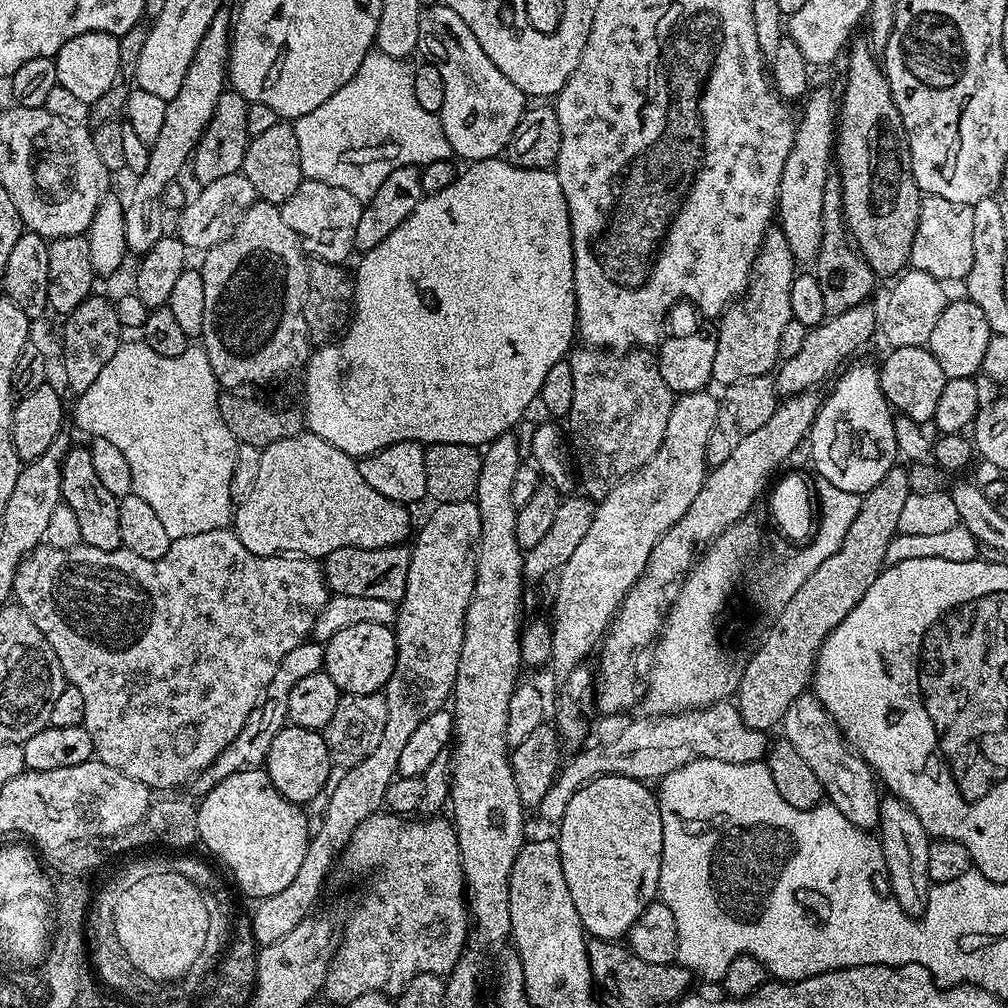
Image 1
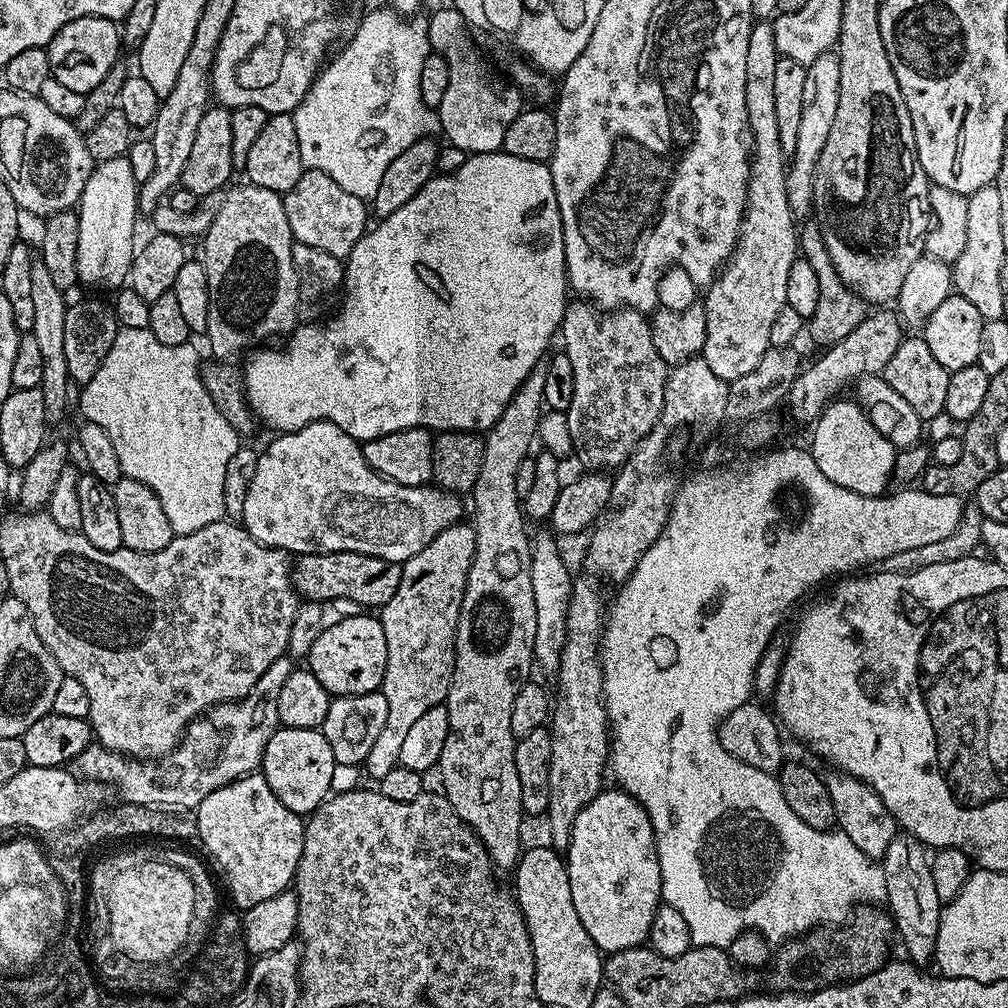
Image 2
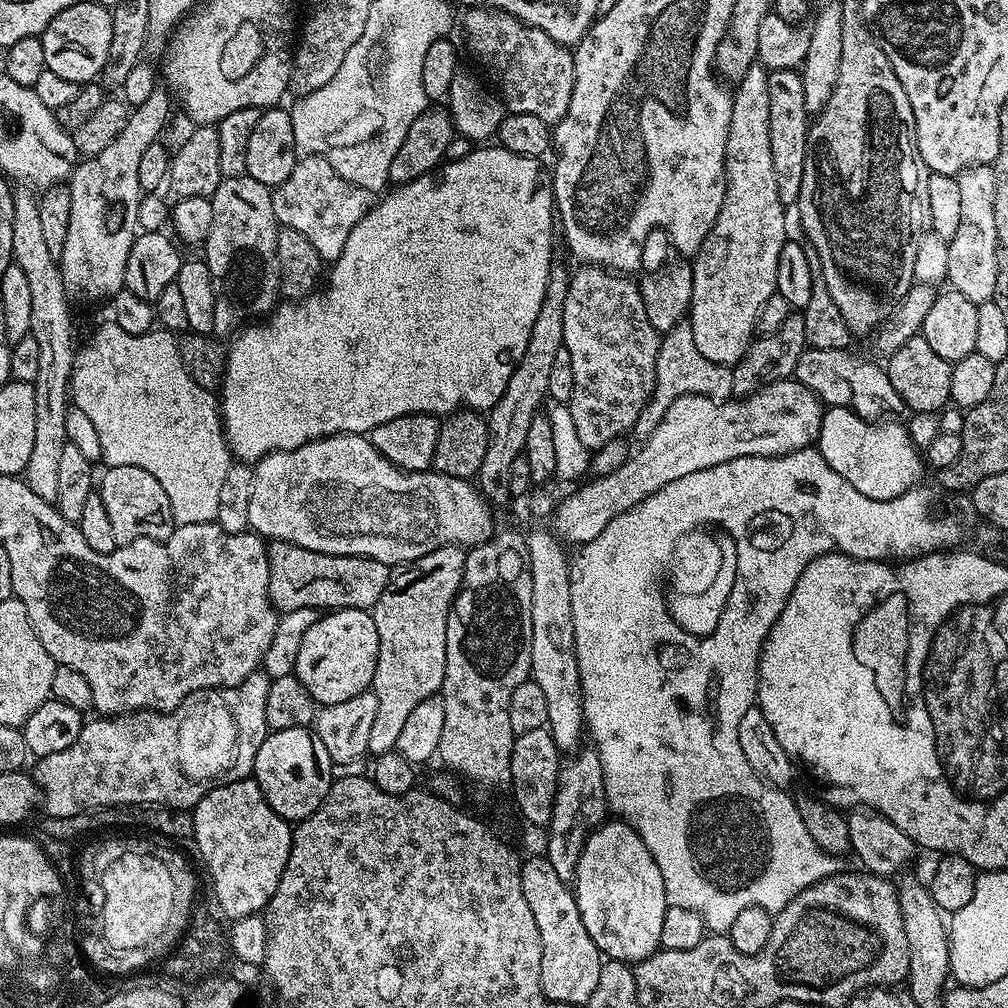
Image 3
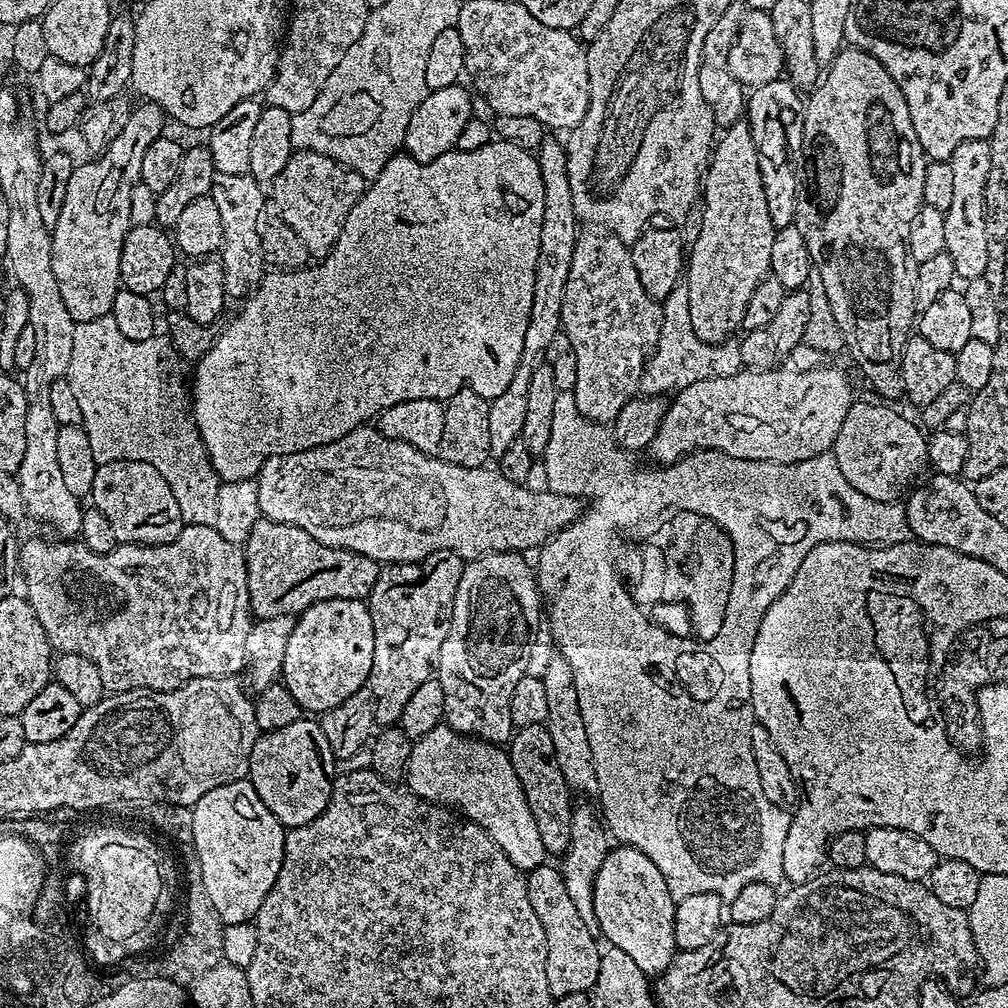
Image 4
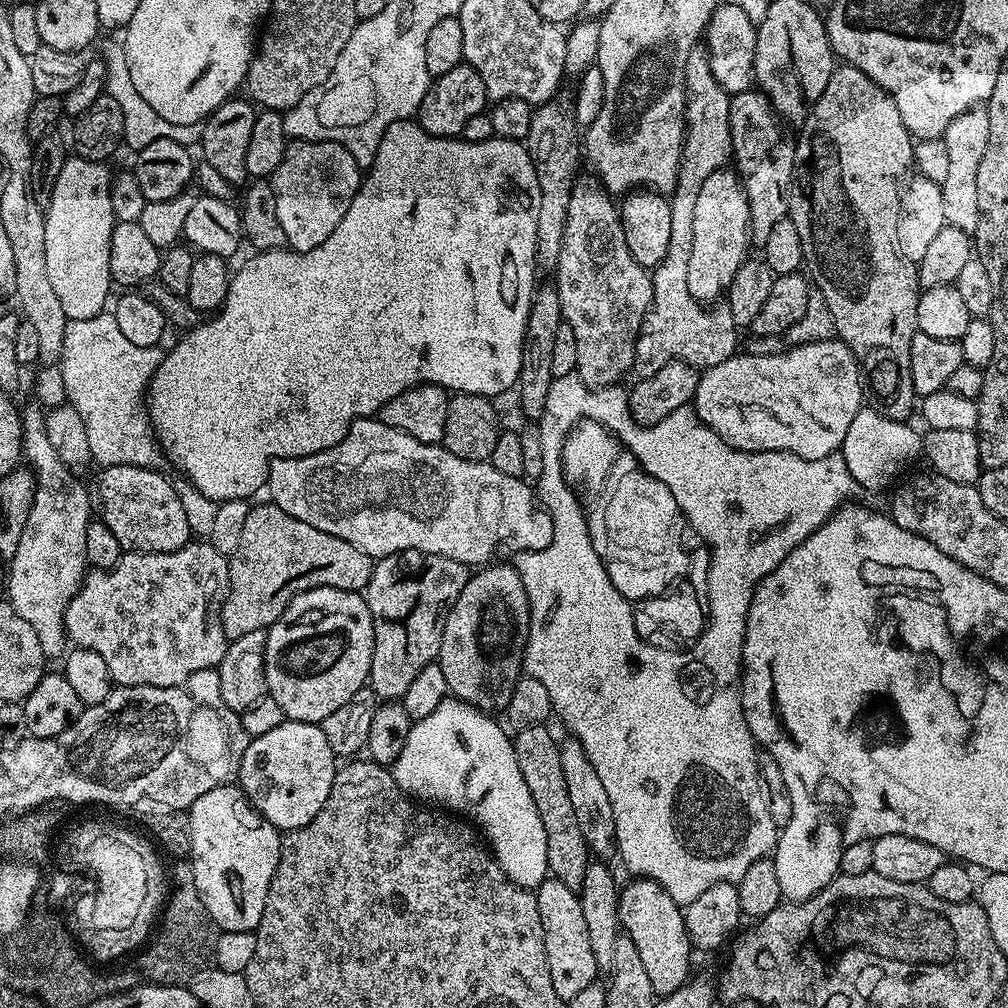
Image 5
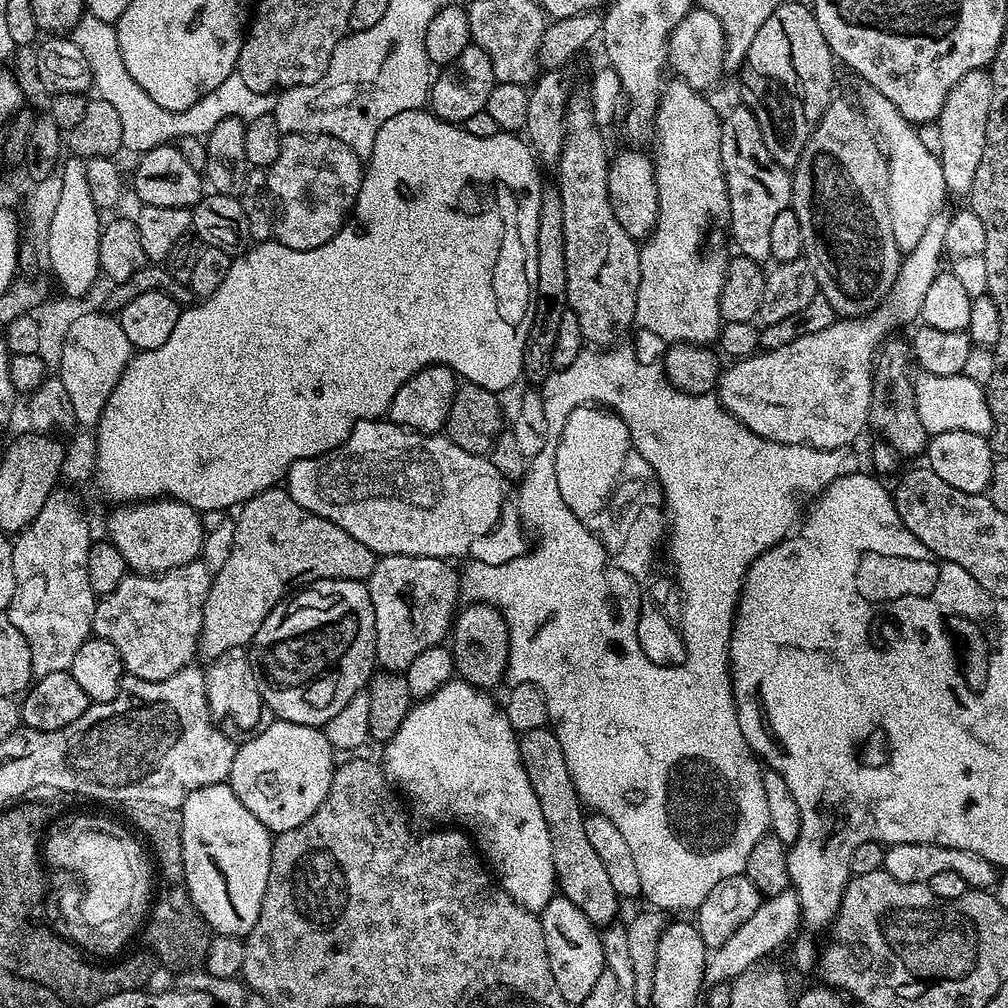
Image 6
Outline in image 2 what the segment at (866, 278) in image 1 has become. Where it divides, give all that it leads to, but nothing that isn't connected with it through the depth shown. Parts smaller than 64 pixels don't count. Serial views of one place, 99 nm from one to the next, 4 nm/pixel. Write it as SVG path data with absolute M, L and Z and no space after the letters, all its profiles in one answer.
M814 222L801 227L798 232L798 252L806 262L810 262L814 275L818 278L818 307L814 314L807 317L806 332L812 335L812 340L819 346L827 346L834 342L842 342L846 334L851 334L866 315L866 301L842 278L838 278L838 270L834 270L834 262L830 262L830 250L826 250L826 242L822 242L822 230Z

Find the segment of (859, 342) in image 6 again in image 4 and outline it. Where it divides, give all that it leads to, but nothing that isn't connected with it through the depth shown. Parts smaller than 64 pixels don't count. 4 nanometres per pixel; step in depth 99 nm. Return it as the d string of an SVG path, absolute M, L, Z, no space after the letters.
M750 368L726 378L706 378L702 382L684 385L671 397L650 455L664 466L676 463L689 452L701 450L721 452L743 460L797 464L832 451L838 430L842 430L842 422L846 422L846 414L853 402L852 384L836 368Z

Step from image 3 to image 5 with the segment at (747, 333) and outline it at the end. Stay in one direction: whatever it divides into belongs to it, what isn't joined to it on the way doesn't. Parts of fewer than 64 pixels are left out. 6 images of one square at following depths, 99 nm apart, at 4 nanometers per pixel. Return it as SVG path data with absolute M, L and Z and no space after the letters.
M720 168L702 182L698 202L694 205L694 246L690 246L690 266L686 269L690 294L701 302L719 301L734 282L734 274L738 274L745 260L749 259L748 244L750 206L744 187L735 171Z

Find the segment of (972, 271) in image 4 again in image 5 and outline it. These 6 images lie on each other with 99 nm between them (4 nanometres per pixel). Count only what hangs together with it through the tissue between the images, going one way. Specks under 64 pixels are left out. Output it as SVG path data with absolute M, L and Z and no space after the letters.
M977 106L968 112L958 114L950 126L946 126L943 140L948 151L949 167L946 182L942 182L942 214L945 225L963 232L975 233L978 226L978 166L982 166L982 154L990 142L990 118L987 107Z

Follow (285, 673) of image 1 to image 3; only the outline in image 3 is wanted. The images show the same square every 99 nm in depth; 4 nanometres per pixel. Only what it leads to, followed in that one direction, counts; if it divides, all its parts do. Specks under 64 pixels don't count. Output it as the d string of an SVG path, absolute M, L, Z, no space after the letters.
M257 670L250 673L243 682L233 688L203 688L198 690L194 694L190 694L172 712L141 710L139 712L126 712L118 716L101 715L96 718L100 720L89 719L74 741L74 746L66 746L66 750L58 750L58 754L41 756L35 761L34 779L37 789L42 793L43 811L47 815L51 815L53 813L72 813L77 810L115 809L117 806L151 806L153 804L167 804L170 808L191 810L210 789L216 786L226 786L230 782L249 779L252 776L252 767L254 766L254 758L258 754L258 746L262 746L262 742L267 738L270 731L266 722L266 694L269 683L269 676L263 670Z

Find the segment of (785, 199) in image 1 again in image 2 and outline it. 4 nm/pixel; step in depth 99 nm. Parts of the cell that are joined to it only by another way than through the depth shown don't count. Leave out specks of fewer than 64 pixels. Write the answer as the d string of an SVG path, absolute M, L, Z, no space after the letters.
M835 51L824 52L806 67L806 83L802 86L802 119L798 125L798 142L790 153L790 163L786 168L786 198L790 198L792 215L803 218L813 211L814 174L818 166L818 156L822 146L826 146L826 137L830 135L830 126L834 126L834 117L838 110L840 93L840 57Z

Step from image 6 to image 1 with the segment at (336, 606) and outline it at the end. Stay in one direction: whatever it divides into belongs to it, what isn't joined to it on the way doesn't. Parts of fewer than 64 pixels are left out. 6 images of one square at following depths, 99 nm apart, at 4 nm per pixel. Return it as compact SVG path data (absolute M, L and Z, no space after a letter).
M358 622L358 626L346 626L346 630L338 630L338 634L334 634L334 638L330 638L324 645L324 667L322 671L334 681L334 686L338 686L341 693L349 696L380 692L388 685L390 674L394 674L395 665L396 634L387 624Z

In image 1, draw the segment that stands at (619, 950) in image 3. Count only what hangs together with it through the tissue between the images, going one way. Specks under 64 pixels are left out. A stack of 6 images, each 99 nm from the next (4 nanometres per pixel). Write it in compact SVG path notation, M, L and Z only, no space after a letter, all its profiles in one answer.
M603 776L589 784L583 784L570 798L570 806L566 806L566 814L558 822L560 836L558 843L560 846L560 857L562 858L562 874L566 874L566 886L570 889L570 898L574 898L574 910L578 910L580 924L584 927L585 933L589 937L598 940L619 941L627 937L628 931L638 922L638 918L646 910L648 904L657 899L660 887L660 867L662 866L662 814L660 813L660 802L655 791L652 792L647 783L643 780L626 778L625 776Z

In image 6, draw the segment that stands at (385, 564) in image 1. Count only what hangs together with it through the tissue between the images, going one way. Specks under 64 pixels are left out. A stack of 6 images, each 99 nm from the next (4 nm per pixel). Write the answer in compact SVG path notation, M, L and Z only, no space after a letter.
M277 486L260 492L245 504L239 505L239 512L240 517L234 520L234 547L230 550L230 558L226 558L221 568L215 569L210 594L206 594L206 606L202 610L198 652L208 662L217 660L226 654L226 650L247 649L254 634L258 634L258 626L266 622L270 610L280 605L293 590L311 586L318 580L366 582L372 577L378 559L377 553L372 552L370 546L362 546L362 542L346 534L342 526L334 526L334 522L318 514L310 514L310 510L298 506L298 502L294 502L294 498L290 498L283 487Z

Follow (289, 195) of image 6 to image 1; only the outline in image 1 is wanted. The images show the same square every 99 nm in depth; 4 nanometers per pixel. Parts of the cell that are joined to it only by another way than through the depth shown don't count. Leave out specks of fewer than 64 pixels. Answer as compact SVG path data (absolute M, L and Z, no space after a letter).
M303 179L298 190L294 190L294 194L290 194L290 198L286 198L286 202L279 205L279 210L286 226L290 226L290 230L294 230L294 234L300 237L309 257L331 264L344 264L347 256L356 248L356 231L361 207L361 200L354 198L354 194L349 194L346 190L338 190L338 186L326 186L326 182Z

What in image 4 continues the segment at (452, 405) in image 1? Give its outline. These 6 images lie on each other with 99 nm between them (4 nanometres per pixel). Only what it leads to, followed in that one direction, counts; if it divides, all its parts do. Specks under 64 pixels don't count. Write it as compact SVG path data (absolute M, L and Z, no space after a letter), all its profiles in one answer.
M499 138L478 150L453 150L425 164L406 154L392 156L390 162L382 166L382 174L365 187L362 198L358 198L350 214L346 214L342 230L328 255L311 266L269 271L243 301L244 309L218 332L204 357L195 361L196 373L190 376L192 420L198 426L210 462L221 481L253 479L259 476L270 457L294 454L334 442L350 434L350 430L375 421L383 408L398 406L398 402L418 398L446 402L465 387L474 390L474 394L482 394L482 398L489 402L502 394L502 390L510 386L510 378L514 378L514 370L518 370L520 365L526 322L534 302L541 203L540 167L535 155Z

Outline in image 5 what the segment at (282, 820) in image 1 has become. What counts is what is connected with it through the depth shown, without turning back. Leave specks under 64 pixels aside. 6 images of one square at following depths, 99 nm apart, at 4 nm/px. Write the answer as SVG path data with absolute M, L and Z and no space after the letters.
M235 783L219 784L214 790L202 794L202 798L198 798L192 803L192 807L188 812L188 821L190 822L190 838L192 839L190 863L192 865L192 873L194 874L194 886L202 898L202 906L208 911L208 917L216 923L217 929L226 932L255 932L257 926L260 925L262 910L266 906L266 894L270 890L270 882L274 878L274 870L278 866L280 842L282 839L281 833L263 814L257 812L252 807L251 802L244 797L244 793L240 791Z

